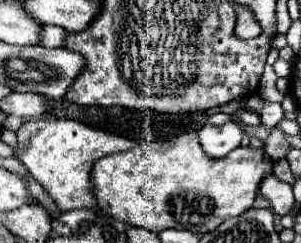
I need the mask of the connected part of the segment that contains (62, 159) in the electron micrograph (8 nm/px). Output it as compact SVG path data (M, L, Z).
M74 119L30 121L30 123L24 123L16 131L16 135L18 135L16 157L26 165L30 175L48 191L48 195L56 201L56 205L62 211L72 211L72 209L82 209L82 207L96 209L96 201L92 193L92 179L90 179L94 161L138 145L136 141L128 137L96 129Z

